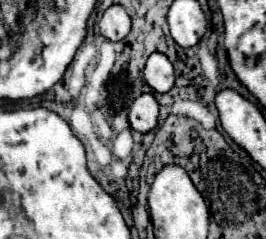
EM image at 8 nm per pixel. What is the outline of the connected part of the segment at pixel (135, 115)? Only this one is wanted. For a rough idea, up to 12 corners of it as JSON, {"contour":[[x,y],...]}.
{"contour":[[140,95],[128,109],[128,123],[138,133],[158,125],[158,101]]}

